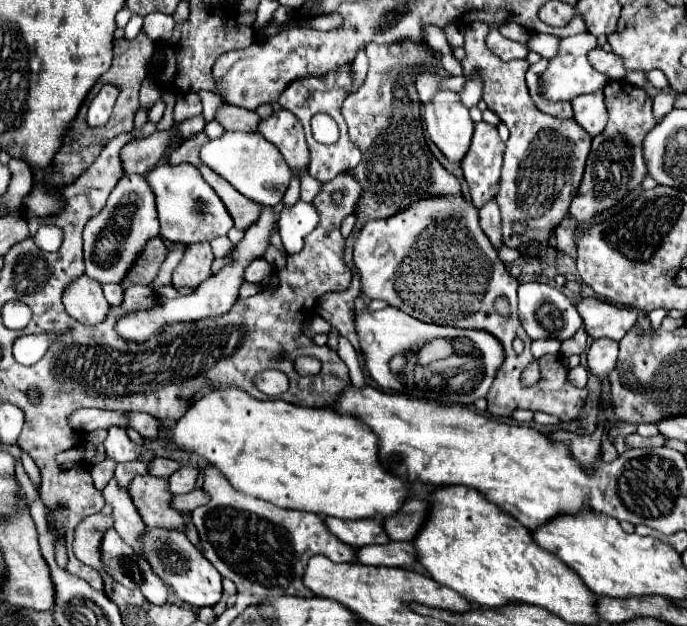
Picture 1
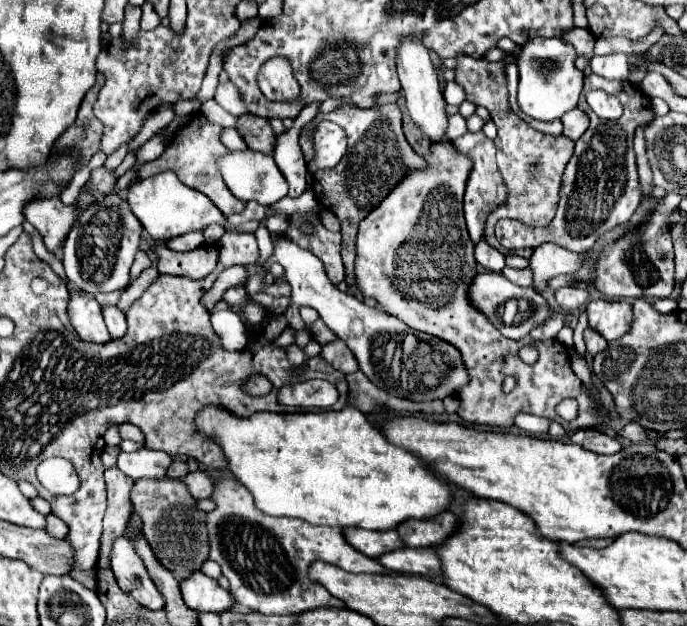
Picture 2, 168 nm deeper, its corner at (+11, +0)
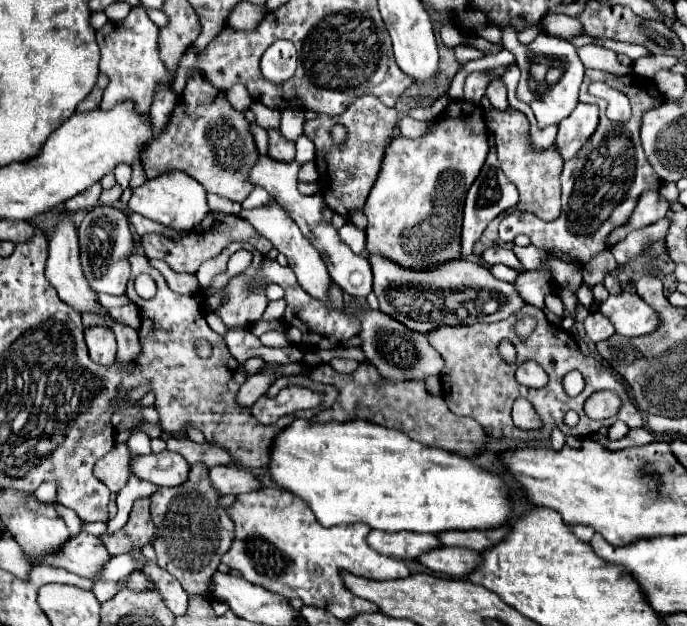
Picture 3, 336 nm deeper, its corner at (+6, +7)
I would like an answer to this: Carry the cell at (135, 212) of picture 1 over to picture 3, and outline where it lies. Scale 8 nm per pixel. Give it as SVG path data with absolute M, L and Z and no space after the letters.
M95 206L91 208L81 226L79 226L79 248L81 248L81 266L85 272L85 278L89 280L89 286L95 292L105 294L125 294L129 276L131 276L131 264L129 256L135 250L133 230L129 228L129 216L121 208L113 206Z

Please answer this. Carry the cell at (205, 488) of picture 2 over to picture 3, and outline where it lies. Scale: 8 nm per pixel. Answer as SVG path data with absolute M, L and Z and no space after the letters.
M213 466L209 468L209 480L221 494L237 496L243 492L259 490L259 482L255 480L255 476L237 466Z

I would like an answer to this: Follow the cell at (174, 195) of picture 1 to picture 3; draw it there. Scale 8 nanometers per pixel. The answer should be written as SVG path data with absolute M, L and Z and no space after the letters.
M165 172L133 190L129 212L137 212L175 230L193 230L211 212L211 208L207 204L207 192L205 188L201 188L201 184L197 184L197 180L193 180L185 172Z

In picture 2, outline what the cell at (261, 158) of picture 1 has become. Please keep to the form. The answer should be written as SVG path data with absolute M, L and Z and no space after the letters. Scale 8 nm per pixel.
M228 151L220 161L218 161L220 173L232 191L234 197L242 201L256 201L260 205L272 205L288 195L288 183L282 175L282 171L276 167L274 159L268 155L260 155L256 151Z

